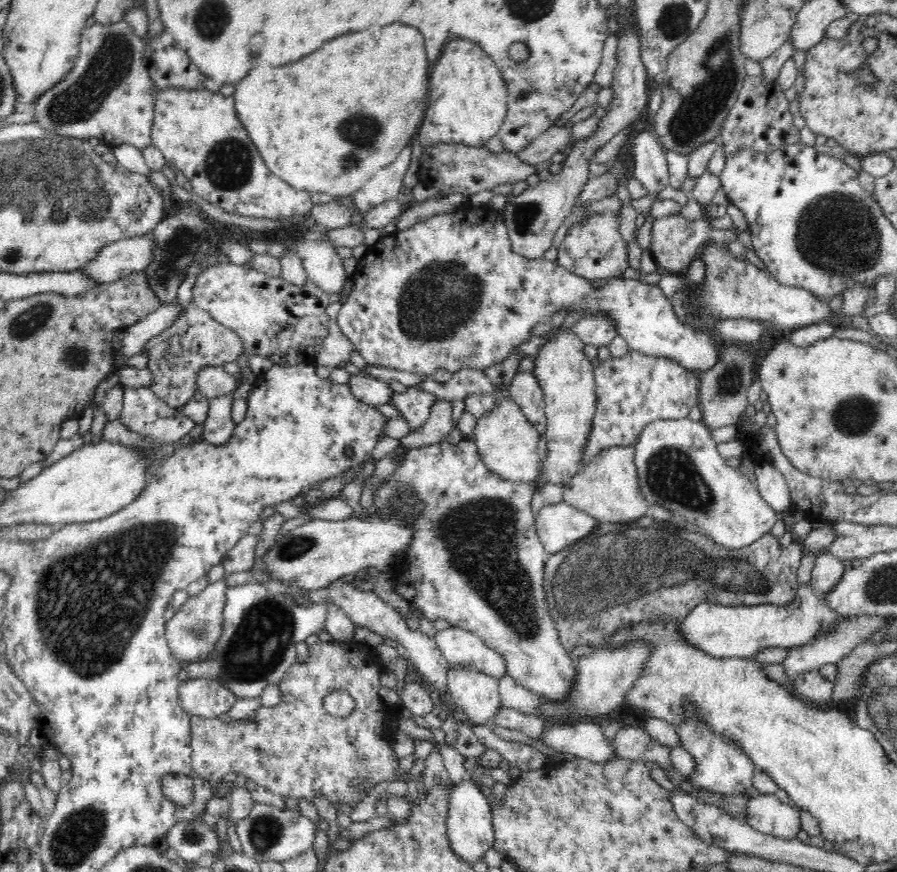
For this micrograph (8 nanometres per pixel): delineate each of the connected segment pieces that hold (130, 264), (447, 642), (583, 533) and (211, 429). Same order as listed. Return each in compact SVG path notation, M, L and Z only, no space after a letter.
M148 235L108 244L82 269L98 283L111 283L136 272L144 272L154 259L153 239Z
M450 627L434 635L435 643L450 666L472 667L498 679L506 676L506 661L473 632Z
M564 502L544 505L535 517L535 527L546 555L560 552L563 548L586 538L599 522Z
M228 394L228 396L220 396L208 401L208 412L206 420L203 422L202 440L214 446L222 446L222 444L226 444L226 440L230 440L235 428L231 417L234 400L232 394Z

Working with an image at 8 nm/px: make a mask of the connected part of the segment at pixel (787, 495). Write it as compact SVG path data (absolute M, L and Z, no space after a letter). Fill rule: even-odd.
M771 463L755 464L755 485L760 496L781 516L791 511L791 493L784 475Z

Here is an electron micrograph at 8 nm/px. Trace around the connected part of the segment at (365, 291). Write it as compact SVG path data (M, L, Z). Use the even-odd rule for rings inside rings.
M484 203L481 207L473 207L464 204L450 213L441 213L426 217L424 220L418 222L418 224L414 224L414 226L410 226L408 229L402 231L388 230L374 246L368 246L366 252L363 252L362 257L358 259L357 269L351 278L353 289L349 294L350 296L348 296L348 300L341 305L340 310L337 312L336 324L340 332L350 340L354 345L354 350L364 358L368 366L372 365L375 367L416 373L424 378L431 377L438 368L446 369L453 374L454 372L458 372L458 370L462 370L462 368L474 368L475 370L484 372L484 370L488 370L488 368L494 366L494 364L502 363L506 358L510 358L510 355L514 354L512 352L515 350L516 346L518 347L520 343L530 338L532 328L534 328L540 320L543 318L550 318L550 316L556 314L557 311L563 310L563 307L566 307L568 311L571 309L572 311L586 309L587 312L583 316L593 314L610 315L610 317L614 319L614 323L616 323L618 334L626 339L630 349L637 350L648 356L668 358L678 363L678 365L682 365L682 368L686 368L688 371L698 374L706 373L721 360L719 344L708 337L706 333L696 331L686 323L680 322L678 316L674 313L673 305L671 304L672 300L664 295L664 292L658 285L652 285L645 281L640 282L635 276L629 275L622 279L611 279L605 284L606 286L600 288L600 290L594 290L590 281L565 270L557 263L545 260L545 258L541 258L537 261L526 260L522 256L514 254L501 212L494 209L489 203Z

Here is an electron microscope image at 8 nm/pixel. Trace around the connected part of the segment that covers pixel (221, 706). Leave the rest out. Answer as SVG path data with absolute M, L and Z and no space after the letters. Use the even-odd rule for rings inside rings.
M199 678L180 682L179 703L192 718L194 716L214 719L227 714L239 699L224 683L212 678Z

